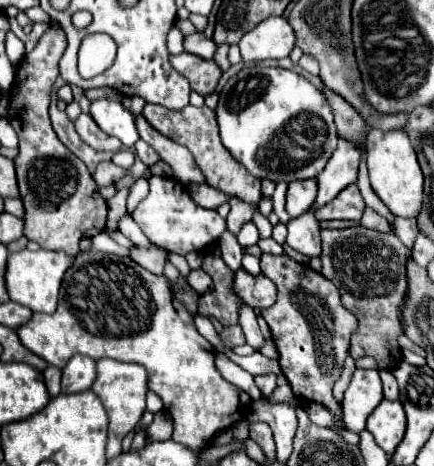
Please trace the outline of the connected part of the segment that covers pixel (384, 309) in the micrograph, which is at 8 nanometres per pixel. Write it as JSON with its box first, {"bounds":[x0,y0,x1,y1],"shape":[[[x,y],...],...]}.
{"bounds":[321,226,411,370],"shape":[[[363,226],[345,230],[323,230],[321,274],[329,278],[341,290],[343,306],[357,316],[357,330],[351,338],[349,352],[353,358],[363,354],[373,356],[379,370],[393,370],[401,364],[401,348],[397,338],[401,336],[397,308],[407,290],[407,260],[411,250],[395,236],[381,234]]]}

